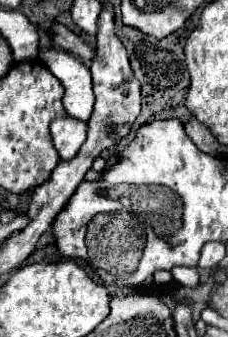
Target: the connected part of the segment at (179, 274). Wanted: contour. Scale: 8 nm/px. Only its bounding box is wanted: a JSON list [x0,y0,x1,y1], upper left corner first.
[171,267,199,287]

